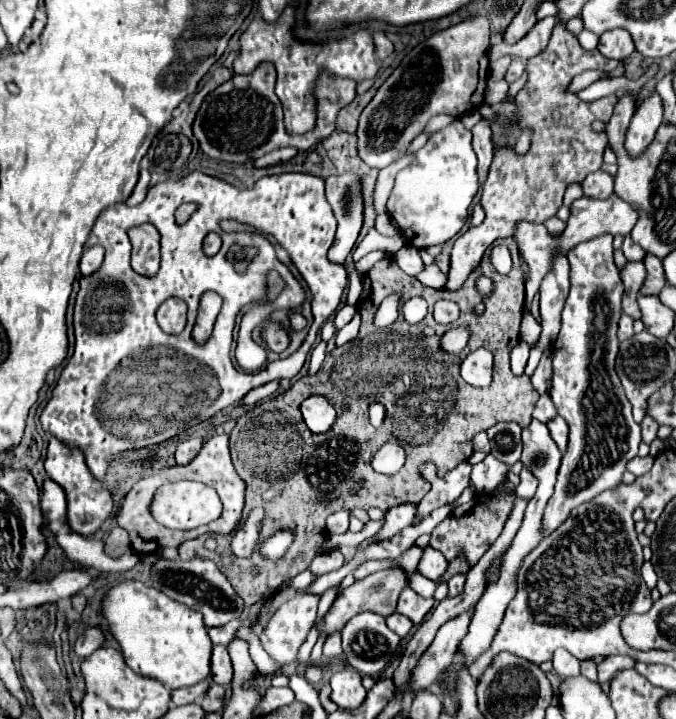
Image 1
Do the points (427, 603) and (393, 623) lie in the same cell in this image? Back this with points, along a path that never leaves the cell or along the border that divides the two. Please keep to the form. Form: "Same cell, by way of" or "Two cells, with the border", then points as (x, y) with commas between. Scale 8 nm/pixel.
Two cells, with the border (396, 611), (400, 614), (403, 614), (406, 618), (409, 618), (415, 624), (415, 626)

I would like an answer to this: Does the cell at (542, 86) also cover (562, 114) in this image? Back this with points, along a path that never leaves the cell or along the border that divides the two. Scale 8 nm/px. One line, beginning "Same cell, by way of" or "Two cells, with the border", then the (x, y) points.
Same cell, by way of (548, 104)

